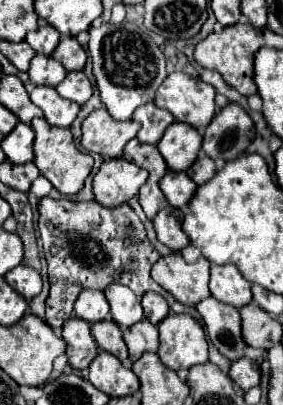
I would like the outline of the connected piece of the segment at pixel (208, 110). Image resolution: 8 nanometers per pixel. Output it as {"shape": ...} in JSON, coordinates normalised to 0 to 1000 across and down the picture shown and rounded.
{"shape":[[[601,180],[551,225],[544,254],[714,328],[756,289],[756,235],[763,220],[714,195]]]}

